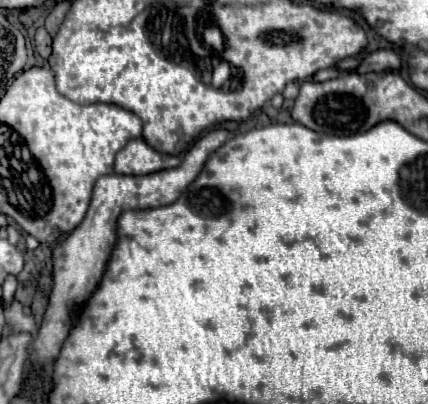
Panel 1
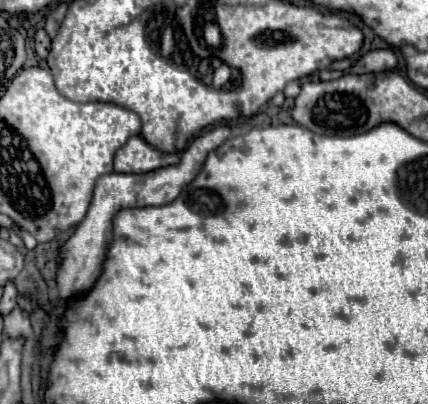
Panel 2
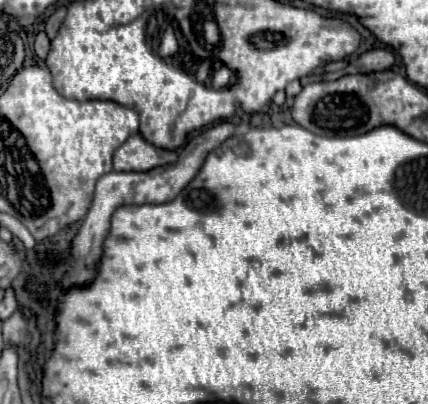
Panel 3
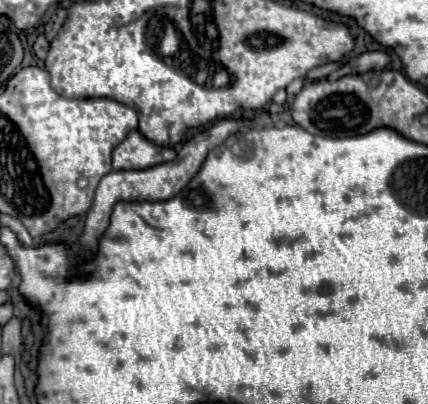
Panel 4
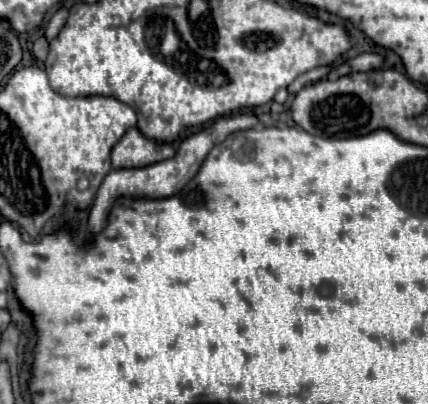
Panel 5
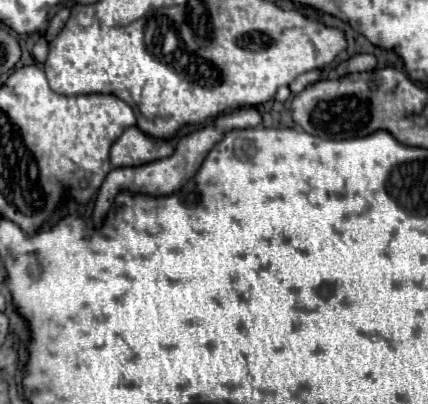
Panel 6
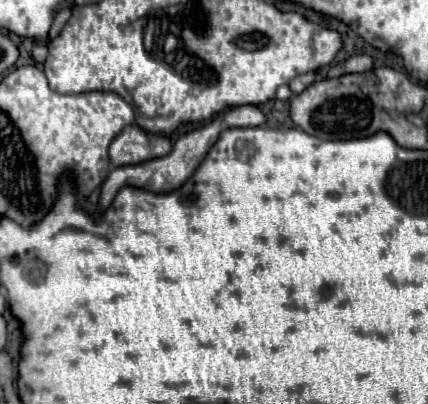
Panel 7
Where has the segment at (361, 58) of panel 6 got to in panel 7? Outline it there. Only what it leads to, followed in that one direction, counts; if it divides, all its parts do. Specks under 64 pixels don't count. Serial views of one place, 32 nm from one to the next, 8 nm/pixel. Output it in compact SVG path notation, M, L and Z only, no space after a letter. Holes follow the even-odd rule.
M356 54L344 62L344 70L346 72L366 72L372 68L372 64L374 60L368 54Z

